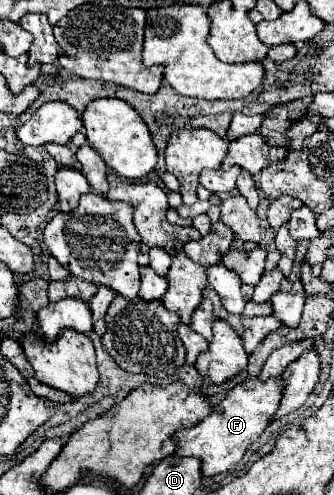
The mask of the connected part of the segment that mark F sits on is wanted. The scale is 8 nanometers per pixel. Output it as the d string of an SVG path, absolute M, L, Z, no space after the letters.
M249 378L241 384L237 384L235 388L231 388L227 392L227 396L217 402L209 416L203 418L201 422L197 422L193 428L183 428L183 430L177 430L175 432L175 456L193 456L193 458L199 458L201 460L201 474L203 476L217 476L221 472L227 472L231 470L245 454L245 450L255 442L259 440L261 432L267 428L267 424L271 422L271 416L275 414L275 410L279 408L279 400L281 400L281 378L269 378L269 382L261 382L259 378Z

